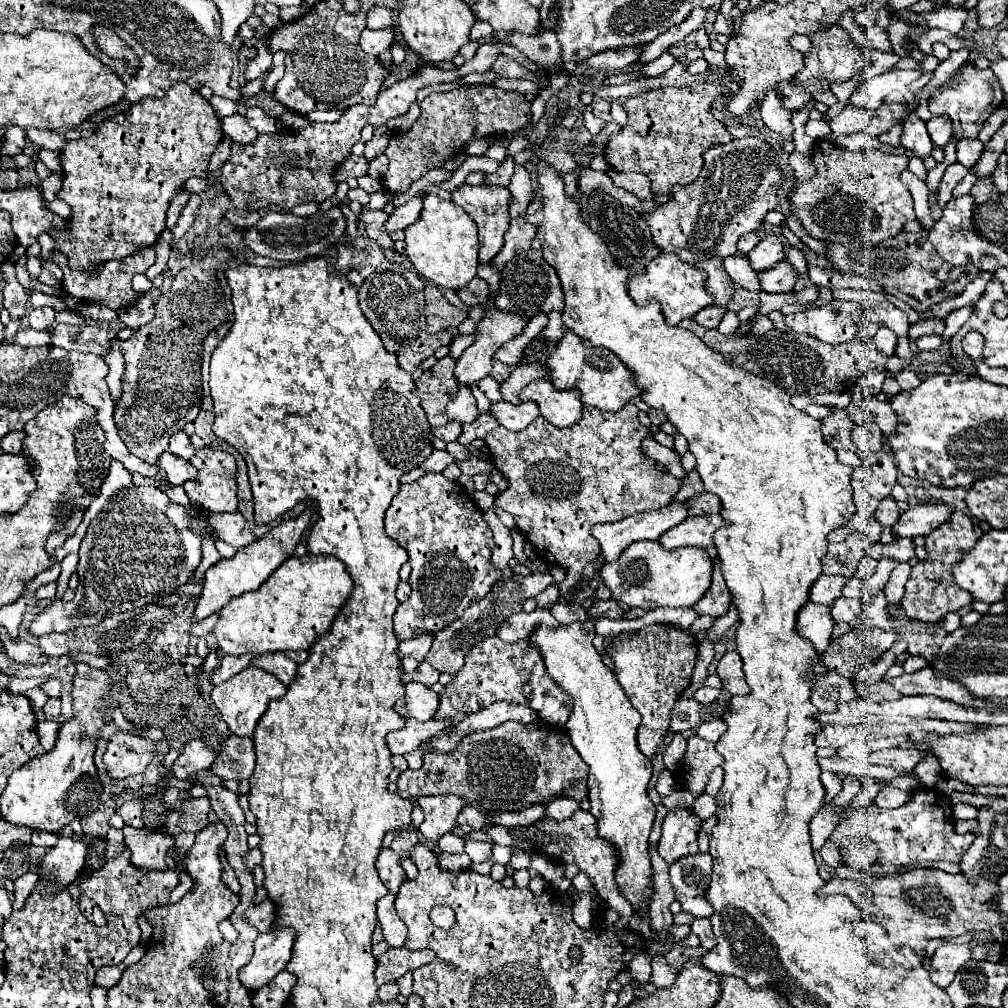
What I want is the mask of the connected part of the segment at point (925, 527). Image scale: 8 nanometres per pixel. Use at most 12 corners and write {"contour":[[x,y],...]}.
{"contour":[[939,502],[903,512],[889,530],[895,540],[927,536],[953,510]]}

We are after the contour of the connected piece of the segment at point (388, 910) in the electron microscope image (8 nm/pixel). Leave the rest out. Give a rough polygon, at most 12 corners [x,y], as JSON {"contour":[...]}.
{"contour":[[395,894],[377,902],[378,922],[389,946],[403,946],[407,926],[394,907]]}

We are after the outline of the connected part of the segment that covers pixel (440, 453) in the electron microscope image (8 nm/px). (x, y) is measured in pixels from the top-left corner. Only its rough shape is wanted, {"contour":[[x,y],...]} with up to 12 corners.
{"contour":[[433,450],[419,468],[443,472],[455,458],[447,450]]}

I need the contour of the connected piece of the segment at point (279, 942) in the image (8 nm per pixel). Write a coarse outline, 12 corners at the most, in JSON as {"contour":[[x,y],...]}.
{"contour":[[295,932],[259,934],[251,962],[239,970],[247,990],[271,982],[291,960]]}

